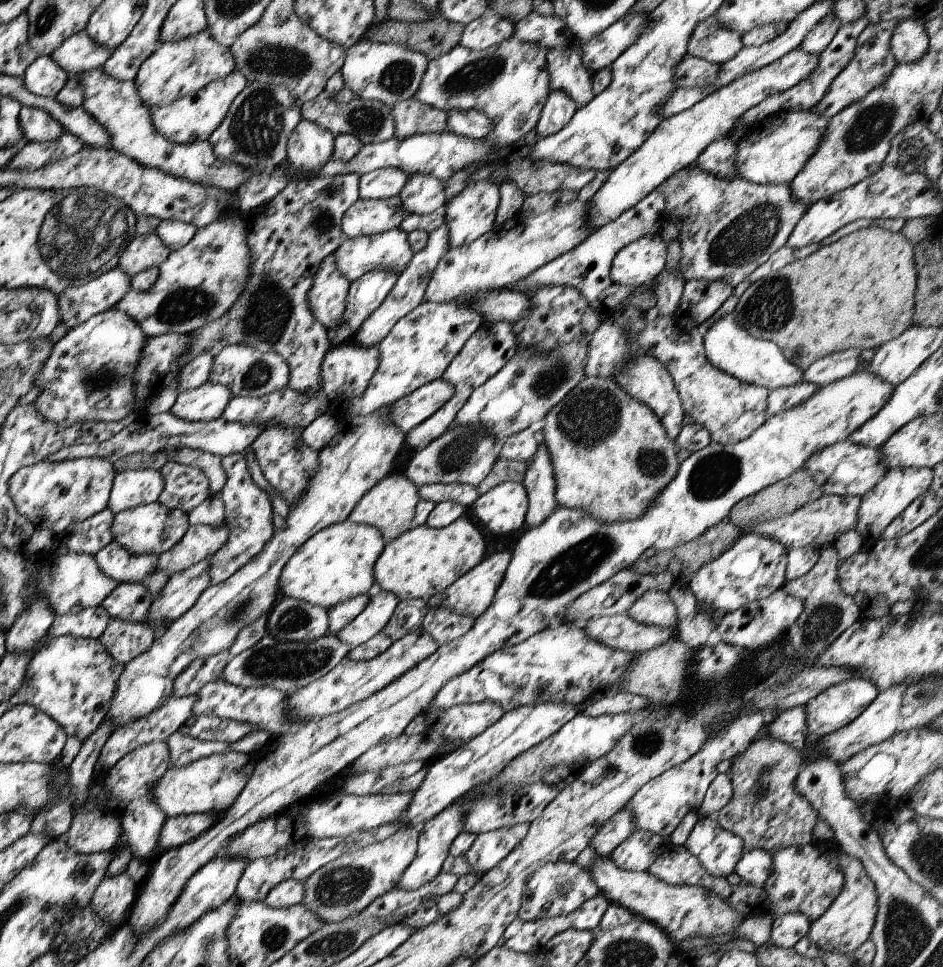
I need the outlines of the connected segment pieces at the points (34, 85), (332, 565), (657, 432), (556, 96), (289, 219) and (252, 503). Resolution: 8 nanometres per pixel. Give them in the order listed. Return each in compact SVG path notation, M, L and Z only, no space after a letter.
M39 56L22 76L25 87L35 95L54 99L64 88L69 76L50 56Z
M350 519L331 524L301 544L300 548L289 558L281 572L279 587L286 597L292 597L325 609L335 607L345 600L369 594L376 589L374 565L385 546L384 537L376 527L356 524Z
M584 376L556 406L553 406L548 411L542 423L545 447L549 450L550 458L553 462L557 504L569 509L582 509L590 517L594 517L601 523L618 523L619 521L633 521L634 519L639 519L645 511L650 508L650 505L656 500L656 497L670 484L670 481L676 476L679 466L681 465L676 459L676 453L678 451L676 442L669 438L660 419L648 406L624 392L612 377Z
M550 90L534 129L540 138L560 132L570 122L577 107L578 105L565 92Z
M346 173L333 177L326 175L313 179L294 179L274 200L243 215L253 260L249 281L240 298L224 316L191 332L189 351L179 361L179 372L184 364L202 352L219 352L222 347L231 344L247 345L264 353L277 352L288 363L287 386L292 390L307 392L310 397L321 390L321 364L332 344L327 328L314 318L307 294L322 260L334 253L344 239L341 220L348 208L359 199L360 177L356 173Z
M245 450L222 457L221 460L227 479L218 495L225 506L225 524L229 526L229 537L226 544L210 557L212 585L227 581L237 570L259 555L276 532L270 494L253 481L244 452Z

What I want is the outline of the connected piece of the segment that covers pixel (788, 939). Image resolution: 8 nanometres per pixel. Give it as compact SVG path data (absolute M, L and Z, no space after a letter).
M786 913L774 918L770 940L778 948L789 949L808 933L811 922L804 913Z

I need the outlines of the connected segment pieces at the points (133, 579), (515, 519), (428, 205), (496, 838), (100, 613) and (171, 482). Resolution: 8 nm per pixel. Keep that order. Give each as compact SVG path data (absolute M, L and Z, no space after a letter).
M112 541L95 554L100 570L120 583L146 583L157 565L158 555L135 555Z
M506 481L480 495L470 509L481 528L488 528L495 535L505 535L525 529L528 507L523 483Z
M411 175L400 191L403 209L408 214L429 215L445 204L444 182L430 175Z
M523 822L480 833L464 857L474 870L481 870L482 873L489 871L527 837L530 825Z
M102 605L96 608L88 607L77 613L58 615L54 617L48 629L46 640L62 635L74 635L85 639L98 639L106 630L112 617Z
M170 460L159 471L163 476L165 485L157 501L170 510L180 509L185 513L189 513L208 497L212 496L208 477L199 468L183 465L177 460Z

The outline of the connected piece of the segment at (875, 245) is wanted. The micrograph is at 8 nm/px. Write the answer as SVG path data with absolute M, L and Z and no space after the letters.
M868 227L860 229L843 236L832 244L820 247L816 252L809 254L806 258L795 260L780 270L770 271L765 277L749 284L748 288L738 294L738 304L732 315L735 321L754 338L775 342L783 352L788 362L799 366L802 371L810 368L810 365L822 357L846 348L877 349L889 340L900 336L909 325L913 325L912 315L914 314L915 290L917 287L917 270L915 267L915 256L913 244L900 231L892 232L880 227Z

